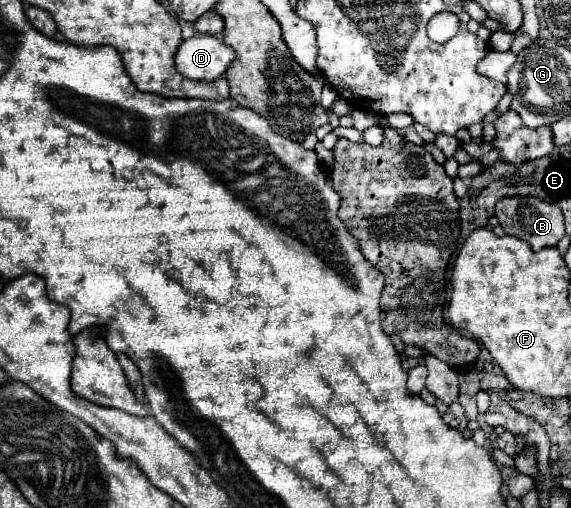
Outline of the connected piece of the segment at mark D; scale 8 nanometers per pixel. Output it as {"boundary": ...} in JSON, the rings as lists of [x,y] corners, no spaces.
{"boundary":[[[191,37],[179,45],[177,69],[187,79],[211,83],[215,79],[225,77],[235,57],[235,51],[229,45],[225,45],[221,37]]]}

